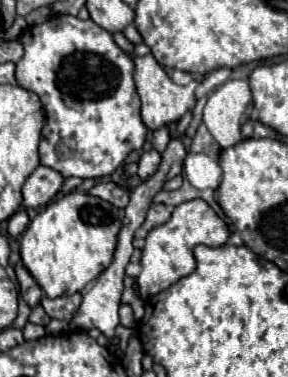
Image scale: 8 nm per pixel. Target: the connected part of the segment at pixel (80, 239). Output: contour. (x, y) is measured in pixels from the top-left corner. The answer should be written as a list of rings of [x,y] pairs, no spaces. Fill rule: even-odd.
[[[74,191],[34,217],[22,235],[20,257],[48,297],[72,295],[82,291],[112,263],[120,227],[118,207],[100,197]]]

